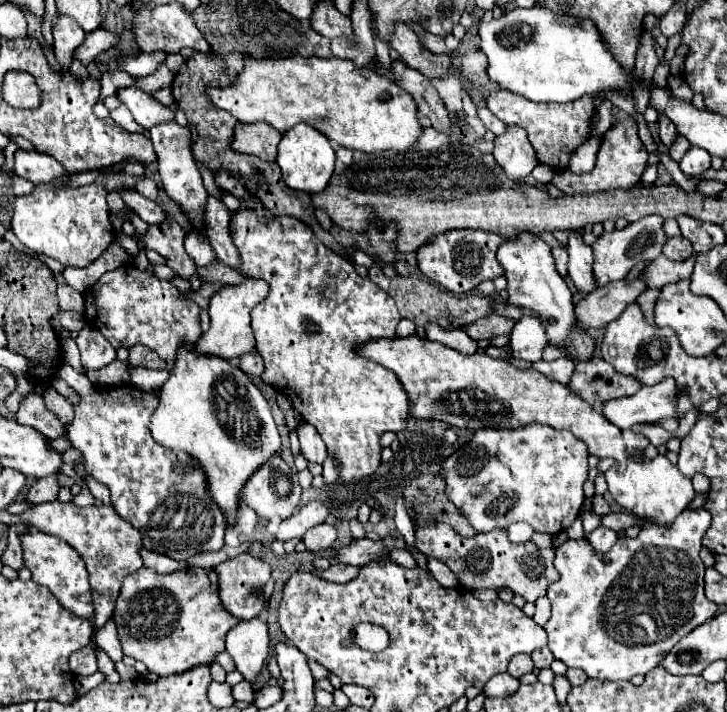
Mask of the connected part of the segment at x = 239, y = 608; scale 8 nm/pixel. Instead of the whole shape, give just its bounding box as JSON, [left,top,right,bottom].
[215,553,271,619]

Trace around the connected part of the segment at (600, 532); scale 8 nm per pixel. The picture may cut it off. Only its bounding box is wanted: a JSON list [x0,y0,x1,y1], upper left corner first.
[587,527,619,553]

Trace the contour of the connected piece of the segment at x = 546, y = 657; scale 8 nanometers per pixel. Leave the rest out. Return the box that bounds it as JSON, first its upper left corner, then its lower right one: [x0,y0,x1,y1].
[531,647,553,669]

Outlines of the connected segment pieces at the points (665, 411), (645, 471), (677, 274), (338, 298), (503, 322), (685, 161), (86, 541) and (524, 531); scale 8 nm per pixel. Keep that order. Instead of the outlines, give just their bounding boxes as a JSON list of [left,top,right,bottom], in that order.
[[603,379,677,429],[607,459,695,525],[639,255,695,287],[229,199,407,483],[461,313,515,341],[679,147,711,177],[15,499,143,627],[507,521,535,543]]

